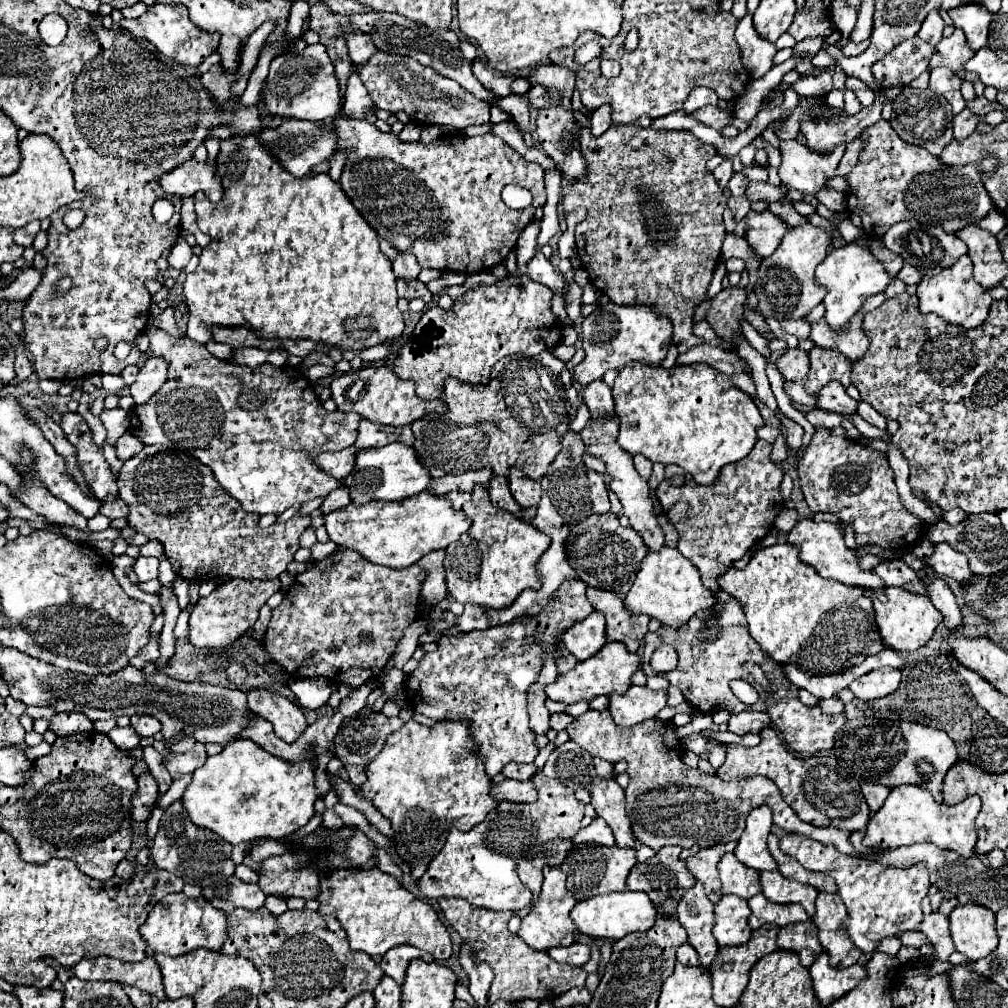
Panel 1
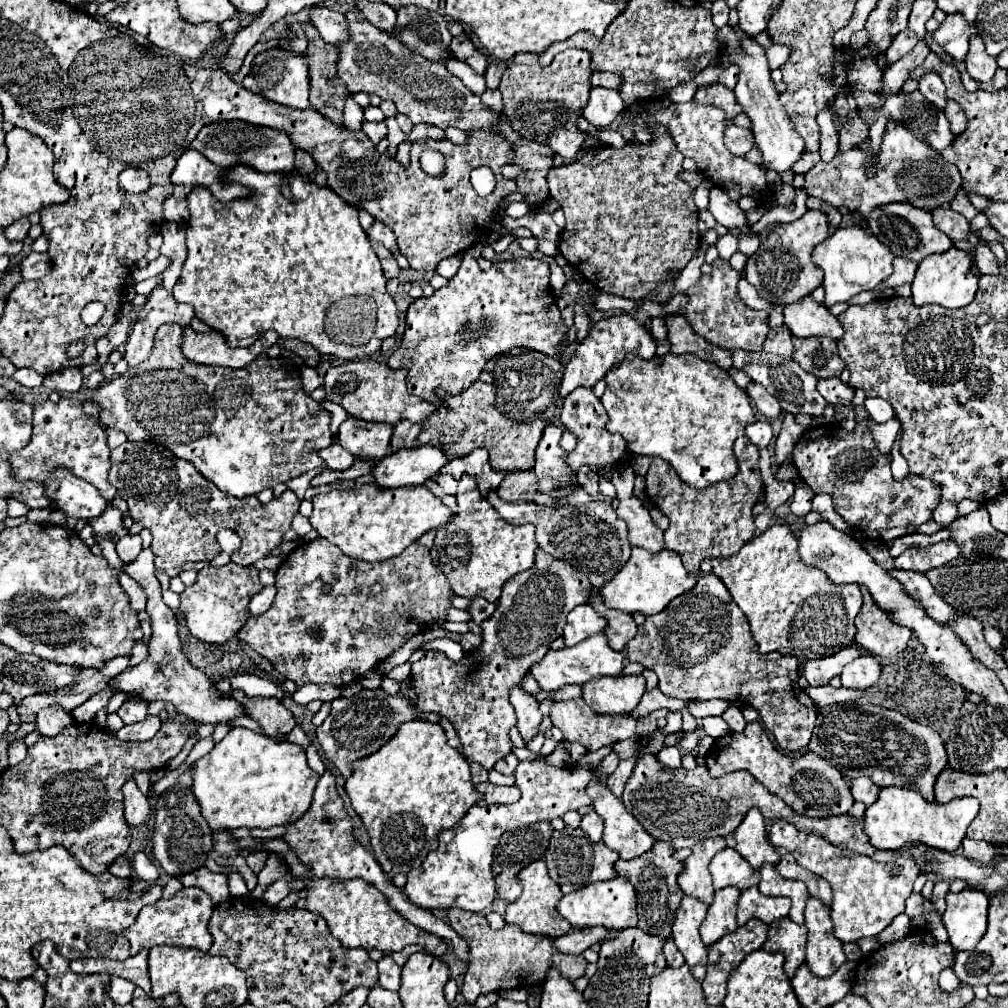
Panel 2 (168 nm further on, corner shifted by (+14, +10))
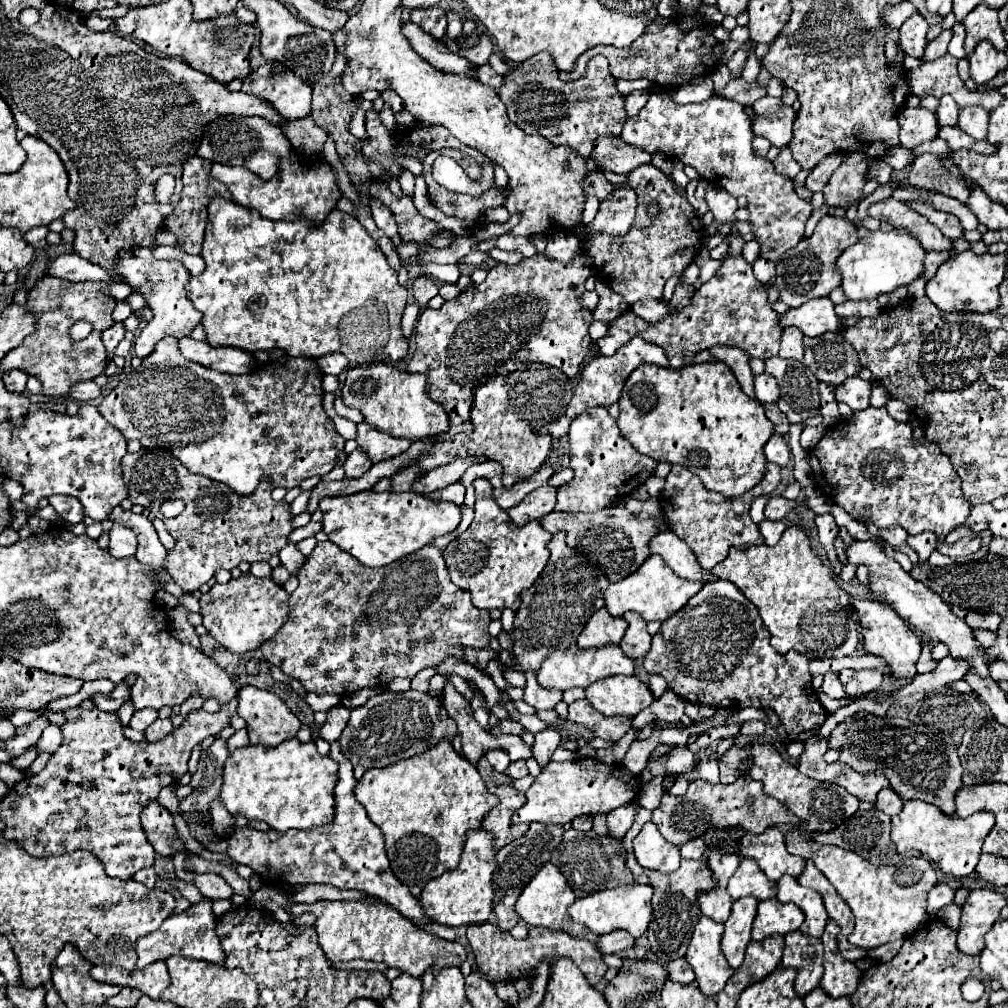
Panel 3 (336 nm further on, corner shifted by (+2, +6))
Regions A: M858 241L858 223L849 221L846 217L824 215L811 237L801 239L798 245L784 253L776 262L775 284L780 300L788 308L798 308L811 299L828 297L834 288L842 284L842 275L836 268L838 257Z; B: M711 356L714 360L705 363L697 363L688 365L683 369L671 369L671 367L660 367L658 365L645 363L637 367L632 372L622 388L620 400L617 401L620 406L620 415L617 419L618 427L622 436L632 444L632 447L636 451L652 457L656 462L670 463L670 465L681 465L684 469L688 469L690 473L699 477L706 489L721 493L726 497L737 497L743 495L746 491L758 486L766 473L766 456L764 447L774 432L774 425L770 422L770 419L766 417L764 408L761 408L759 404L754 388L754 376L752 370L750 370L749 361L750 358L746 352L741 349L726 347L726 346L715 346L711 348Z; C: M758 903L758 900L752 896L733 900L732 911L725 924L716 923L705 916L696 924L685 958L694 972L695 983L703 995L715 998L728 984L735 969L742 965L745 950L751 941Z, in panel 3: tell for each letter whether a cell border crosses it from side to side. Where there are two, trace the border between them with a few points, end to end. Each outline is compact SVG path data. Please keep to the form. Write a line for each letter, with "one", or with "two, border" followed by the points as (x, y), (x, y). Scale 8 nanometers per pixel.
A: one
B: two, border (714, 360), (721, 360), (725, 363), (735, 376), (739, 386), (753, 400), (757, 401)
C: two, border (724, 924), (720, 947), (725, 960), (734, 969)

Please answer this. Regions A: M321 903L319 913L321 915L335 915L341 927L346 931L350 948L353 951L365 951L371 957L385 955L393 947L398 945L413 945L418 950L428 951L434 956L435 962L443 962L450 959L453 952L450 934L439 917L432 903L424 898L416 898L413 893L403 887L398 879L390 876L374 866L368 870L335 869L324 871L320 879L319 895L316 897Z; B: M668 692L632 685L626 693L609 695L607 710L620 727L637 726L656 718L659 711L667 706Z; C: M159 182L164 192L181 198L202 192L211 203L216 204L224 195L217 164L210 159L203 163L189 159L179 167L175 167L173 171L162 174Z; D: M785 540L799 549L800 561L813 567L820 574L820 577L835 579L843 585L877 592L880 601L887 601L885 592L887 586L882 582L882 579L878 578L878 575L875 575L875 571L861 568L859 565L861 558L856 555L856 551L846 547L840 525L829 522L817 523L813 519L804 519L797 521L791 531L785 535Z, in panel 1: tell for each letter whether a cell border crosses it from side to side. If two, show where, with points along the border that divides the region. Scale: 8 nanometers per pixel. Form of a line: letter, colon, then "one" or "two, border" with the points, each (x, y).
A: one
B: one
C: one
D: one

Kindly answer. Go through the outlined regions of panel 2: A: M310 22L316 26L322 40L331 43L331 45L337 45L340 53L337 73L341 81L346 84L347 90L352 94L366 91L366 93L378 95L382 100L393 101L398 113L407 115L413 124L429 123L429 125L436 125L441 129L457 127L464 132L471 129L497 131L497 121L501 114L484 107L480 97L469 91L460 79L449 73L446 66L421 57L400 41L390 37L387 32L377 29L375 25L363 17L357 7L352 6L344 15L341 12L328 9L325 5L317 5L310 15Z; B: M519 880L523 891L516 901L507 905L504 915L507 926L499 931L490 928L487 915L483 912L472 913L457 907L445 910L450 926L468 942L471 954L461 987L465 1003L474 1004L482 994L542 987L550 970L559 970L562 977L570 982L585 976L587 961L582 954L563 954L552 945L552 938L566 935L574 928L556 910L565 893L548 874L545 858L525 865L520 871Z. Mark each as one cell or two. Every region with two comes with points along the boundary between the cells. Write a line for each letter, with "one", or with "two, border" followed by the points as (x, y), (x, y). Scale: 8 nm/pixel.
A: two, border (345, 15), (350, 35), (337, 46)
B: two, border (507, 926), (516, 925), (525, 932), (551, 938)

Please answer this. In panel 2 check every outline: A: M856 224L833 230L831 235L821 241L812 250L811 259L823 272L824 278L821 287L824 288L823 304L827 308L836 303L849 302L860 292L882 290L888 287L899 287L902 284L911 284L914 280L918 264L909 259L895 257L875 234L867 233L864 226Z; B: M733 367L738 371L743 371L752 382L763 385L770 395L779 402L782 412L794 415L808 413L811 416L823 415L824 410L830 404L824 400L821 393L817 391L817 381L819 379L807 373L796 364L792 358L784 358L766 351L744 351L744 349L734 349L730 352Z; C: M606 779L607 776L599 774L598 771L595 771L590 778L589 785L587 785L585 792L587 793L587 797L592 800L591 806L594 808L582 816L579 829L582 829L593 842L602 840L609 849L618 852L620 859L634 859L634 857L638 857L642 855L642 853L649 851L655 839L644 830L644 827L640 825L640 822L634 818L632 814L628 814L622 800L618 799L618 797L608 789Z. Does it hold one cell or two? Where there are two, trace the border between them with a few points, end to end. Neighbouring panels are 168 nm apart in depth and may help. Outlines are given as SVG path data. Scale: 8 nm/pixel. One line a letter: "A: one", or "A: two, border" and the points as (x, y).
A: two, border (895, 257), (891, 262), (891, 273), (875, 289)
B: one
C: two, border (593, 809), (603, 821), (602, 839)

